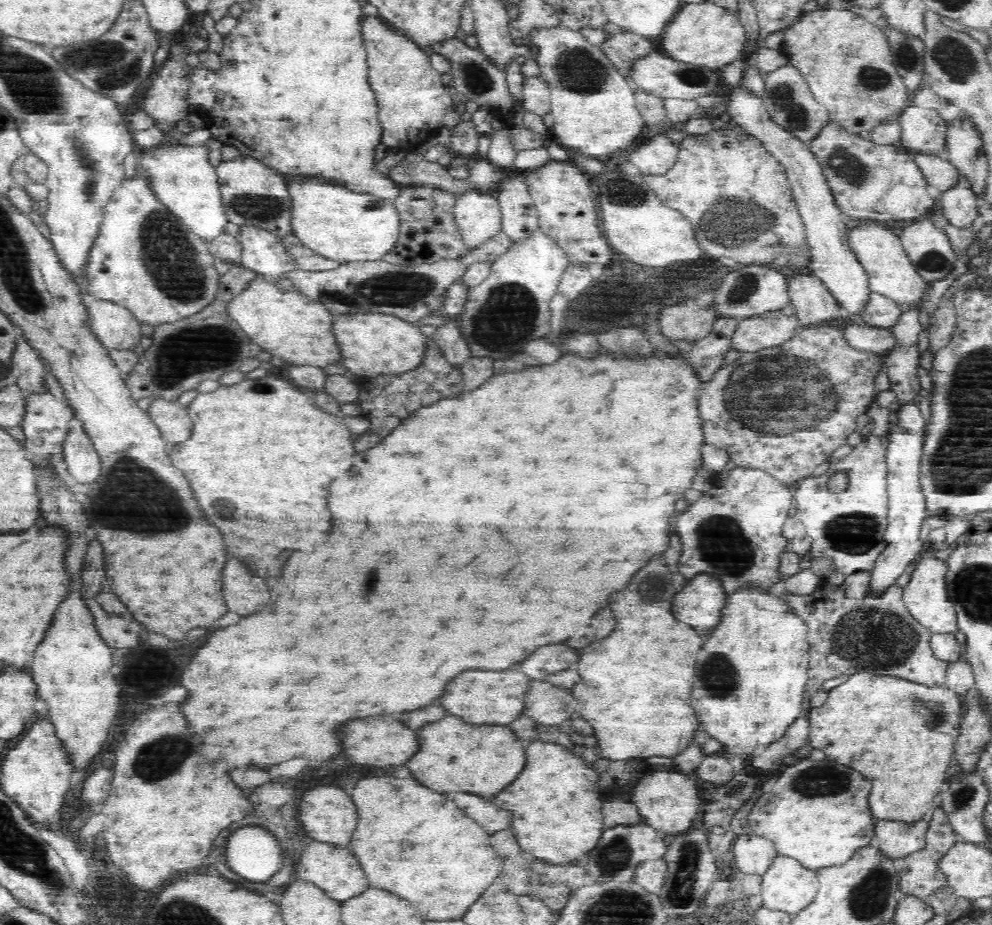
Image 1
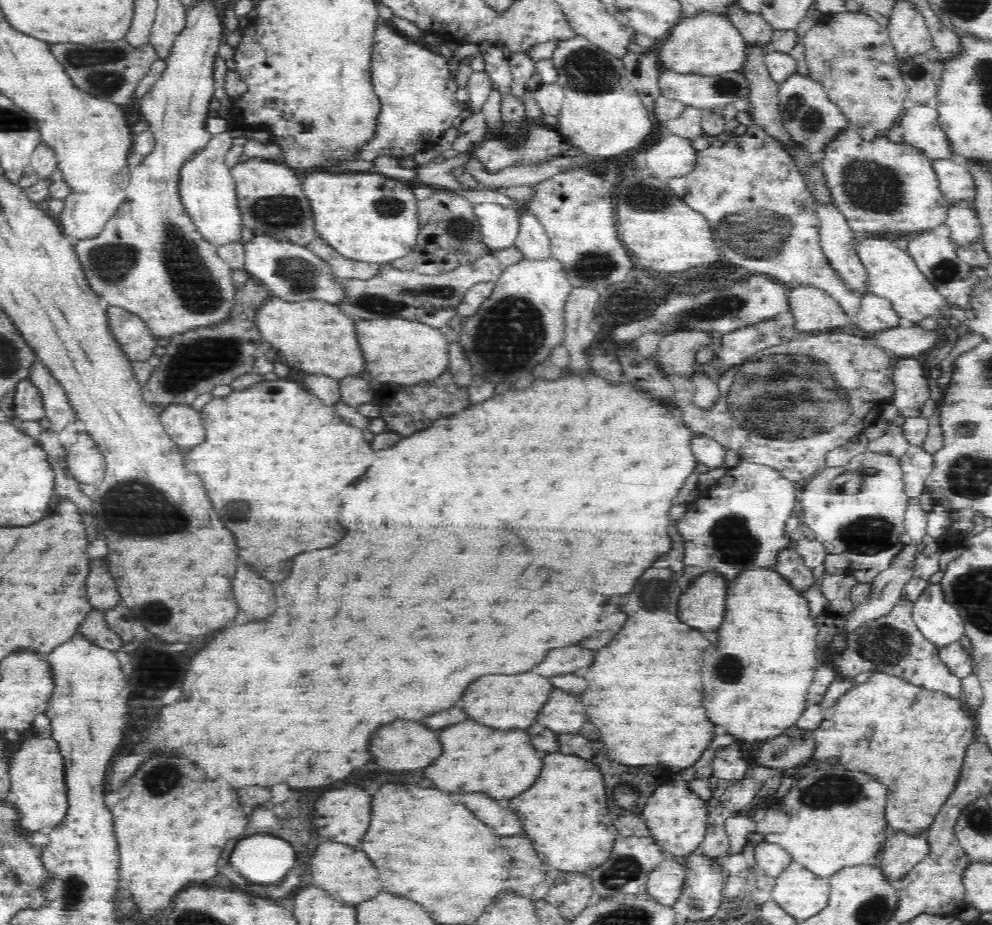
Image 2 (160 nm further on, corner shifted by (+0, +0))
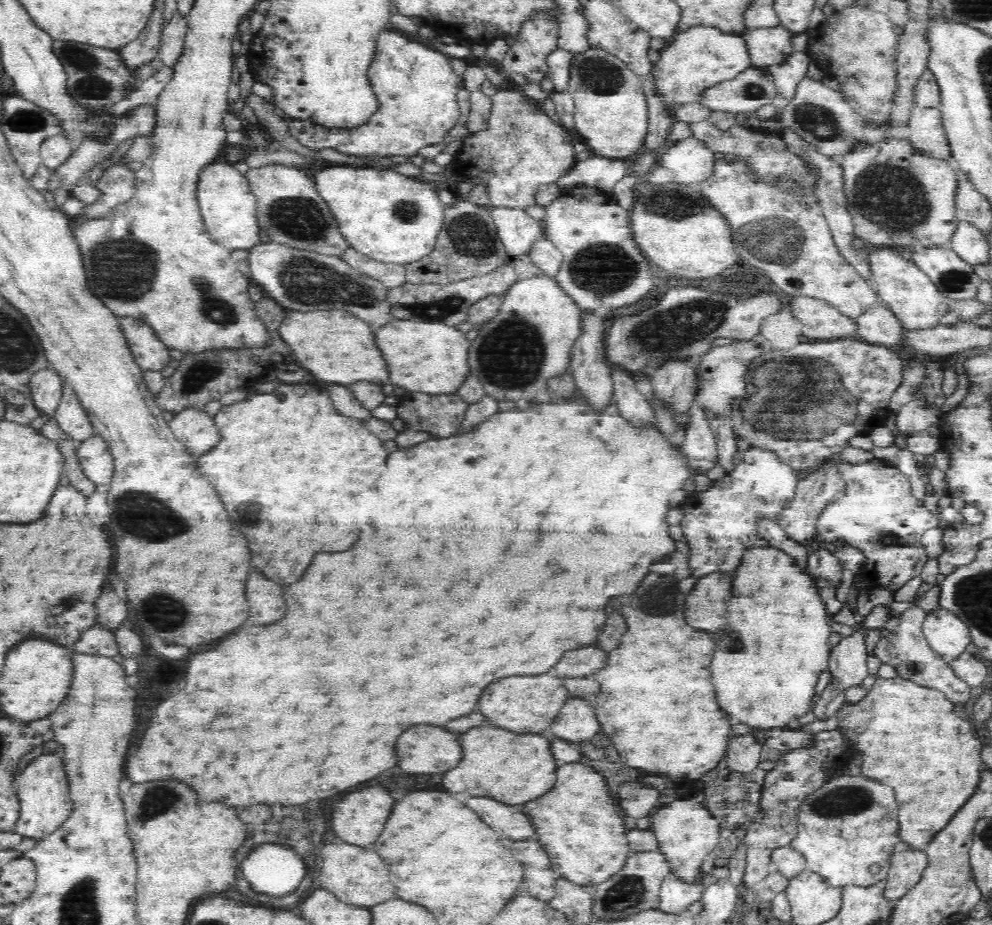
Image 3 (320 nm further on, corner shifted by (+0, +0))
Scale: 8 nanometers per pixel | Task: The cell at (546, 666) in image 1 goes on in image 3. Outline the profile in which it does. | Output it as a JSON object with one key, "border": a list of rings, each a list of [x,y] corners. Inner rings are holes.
{"border":[[[588,646],[564,652],[552,670],[556,672],[556,677],[585,677],[600,670],[605,660],[606,654],[602,650]]]}

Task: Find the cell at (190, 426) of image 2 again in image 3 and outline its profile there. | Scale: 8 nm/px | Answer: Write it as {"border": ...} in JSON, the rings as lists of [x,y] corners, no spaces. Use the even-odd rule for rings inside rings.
{"border":[[[183,408],[174,413],[167,425],[176,441],[180,441],[196,457],[218,444],[218,429],[203,409]]]}

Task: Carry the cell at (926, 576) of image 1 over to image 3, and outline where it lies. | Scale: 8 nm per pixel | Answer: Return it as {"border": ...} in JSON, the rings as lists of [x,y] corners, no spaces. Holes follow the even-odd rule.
{"border":[[[944,607],[925,614],[921,629],[927,643],[948,660],[957,657],[971,643],[971,636],[964,621]]]}

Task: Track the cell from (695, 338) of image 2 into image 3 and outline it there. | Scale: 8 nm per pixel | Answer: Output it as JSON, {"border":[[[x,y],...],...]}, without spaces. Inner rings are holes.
{"border":[[[690,358],[668,359],[650,374],[649,390],[656,393],[658,401],[664,401],[678,414],[690,410],[700,388],[700,373],[695,363]]]}

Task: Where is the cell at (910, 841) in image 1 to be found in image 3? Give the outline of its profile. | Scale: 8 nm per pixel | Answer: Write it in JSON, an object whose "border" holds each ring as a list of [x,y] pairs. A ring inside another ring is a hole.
{"border":[[[898,841],[888,860],[888,876],[886,876],[885,895],[892,902],[912,888],[922,876],[927,861],[927,854],[922,847],[912,847],[906,841]]]}

